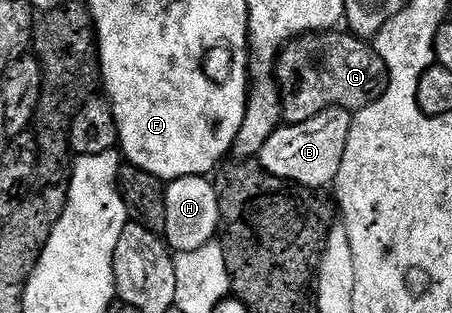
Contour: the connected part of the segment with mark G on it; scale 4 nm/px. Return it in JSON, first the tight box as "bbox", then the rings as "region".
{"bbox":[274,32,389,124],"region":[[[321,32],[318,34],[302,34],[299,37],[293,38],[283,50],[280,51],[278,57],[274,62],[274,77],[280,87],[280,96],[282,99],[282,118],[285,123],[288,124],[299,124],[310,120],[314,116],[321,114],[323,110],[329,110],[335,106],[341,106],[343,110],[349,112],[355,112],[366,108],[370,103],[377,102],[380,97],[386,92],[388,87],[389,72],[386,68],[386,64],[380,59],[380,54],[374,49],[367,41],[361,40],[351,32]]]}

